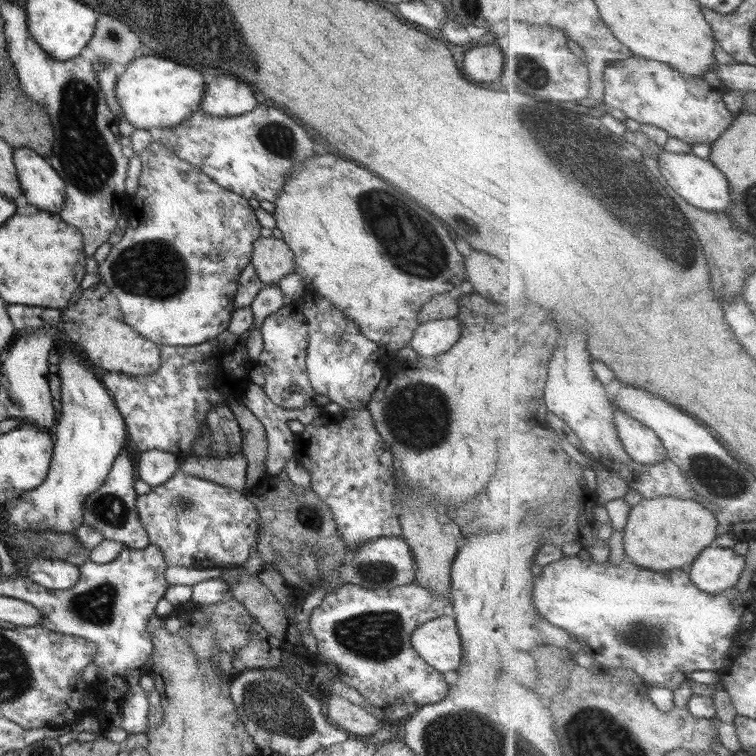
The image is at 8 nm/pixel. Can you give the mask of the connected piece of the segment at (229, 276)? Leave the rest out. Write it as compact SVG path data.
M153 141L141 152L141 157L137 159L137 162L139 164L139 186L136 194L128 199L128 206L125 208L128 227L122 239L112 246L109 255L98 265L98 274L101 276L101 281L119 301L123 321L144 338L150 339L157 345L170 346L194 346L211 341L228 329L230 318L232 318L231 312L235 305L234 296L238 291L238 277L242 270L251 264L254 241L261 236L261 225L256 219L255 210L250 206L248 199L219 186L213 178L201 172L197 167L175 156L172 150L166 148L161 141Z

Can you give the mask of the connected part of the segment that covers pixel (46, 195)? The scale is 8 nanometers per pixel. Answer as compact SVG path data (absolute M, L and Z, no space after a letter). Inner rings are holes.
M15 148L13 162L21 193L29 204L40 210L59 214L66 203L66 182L54 168L29 148Z

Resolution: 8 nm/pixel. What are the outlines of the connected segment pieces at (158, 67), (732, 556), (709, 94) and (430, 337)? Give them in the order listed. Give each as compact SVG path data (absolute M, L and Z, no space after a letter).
M144 53L140 58L122 66L116 82L116 97L122 113L135 129L170 128L184 122L200 110L200 102L206 90L206 82L200 71L173 60L162 60Z
M710 545L690 566L693 581L710 594L722 594L736 588L746 570L746 556L734 547Z
M636 55L612 62L605 70L605 82L609 109L618 108L629 118L658 126L693 146L720 140L738 117L730 112L724 100L727 89L723 85L712 86L702 76L676 70L652 58Z
M454 318L434 319L418 325L410 340L418 356L436 357L448 352L462 336L462 322Z

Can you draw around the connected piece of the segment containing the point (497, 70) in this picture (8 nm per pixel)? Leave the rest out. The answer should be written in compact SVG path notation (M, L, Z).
M481 36L474 44L464 54L462 72L476 82L497 82L506 67L506 54L487 36Z

